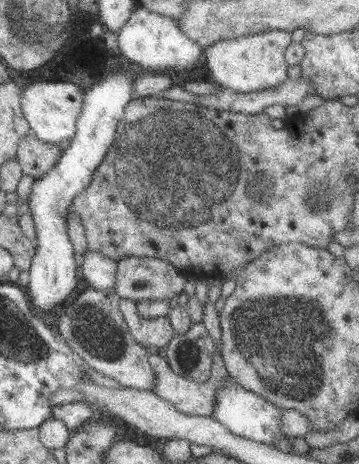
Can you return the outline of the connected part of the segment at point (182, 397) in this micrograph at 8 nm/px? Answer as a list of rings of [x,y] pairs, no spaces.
[[[161,352],[157,354],[147,354],[147,360],[149,361],[151,370],[153,371],[155,382],[151,387],[152,393],[155,393],[160,399],[171,403],[176,411],[184,413],[188,416],[210,416],[214,407],[214,398],[219,388],[219,383],[223,380],[223,377],[227,375],[225,366],[222,359],[216,354],[211,359],[211,370],[208,381],[206,383],[194,383],[185,377],[176,375],[168,365],[168,362],[164,359]]]

